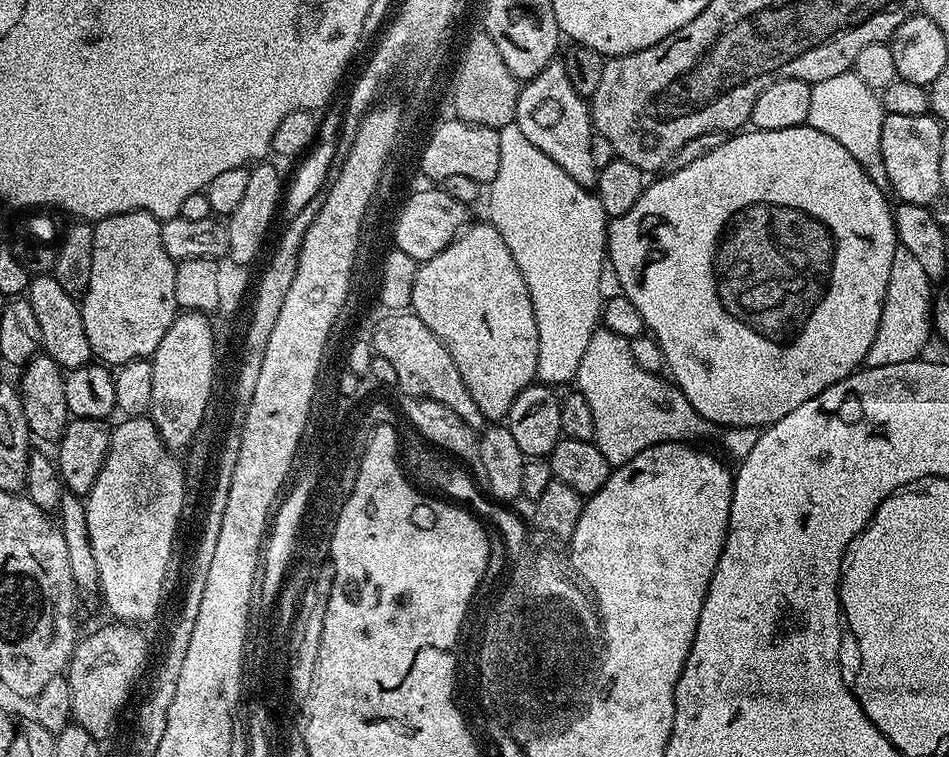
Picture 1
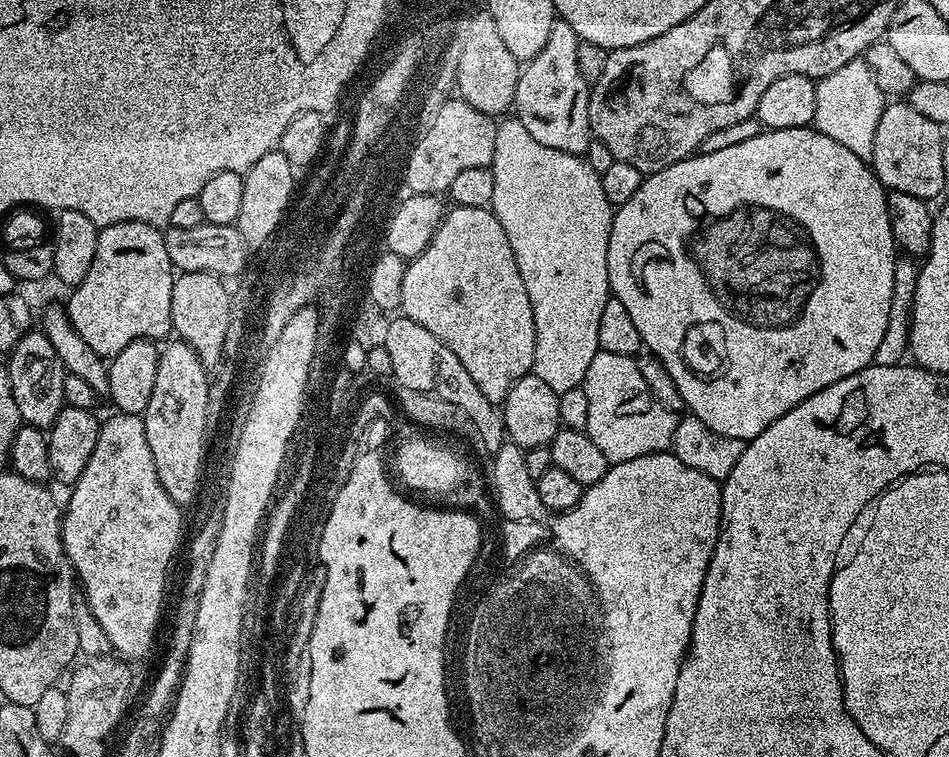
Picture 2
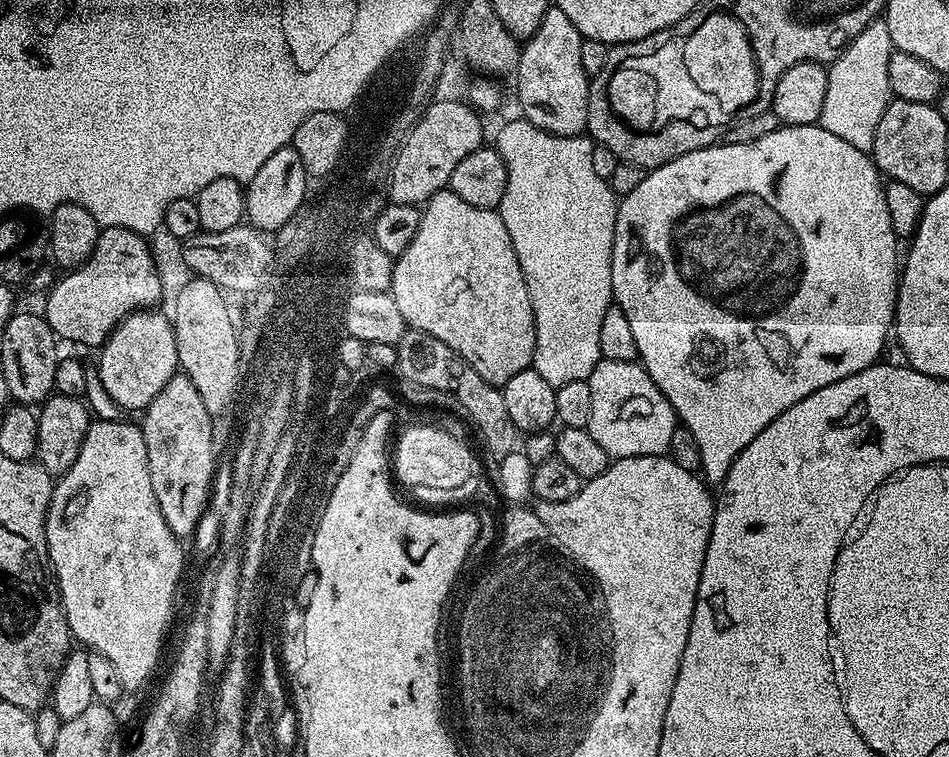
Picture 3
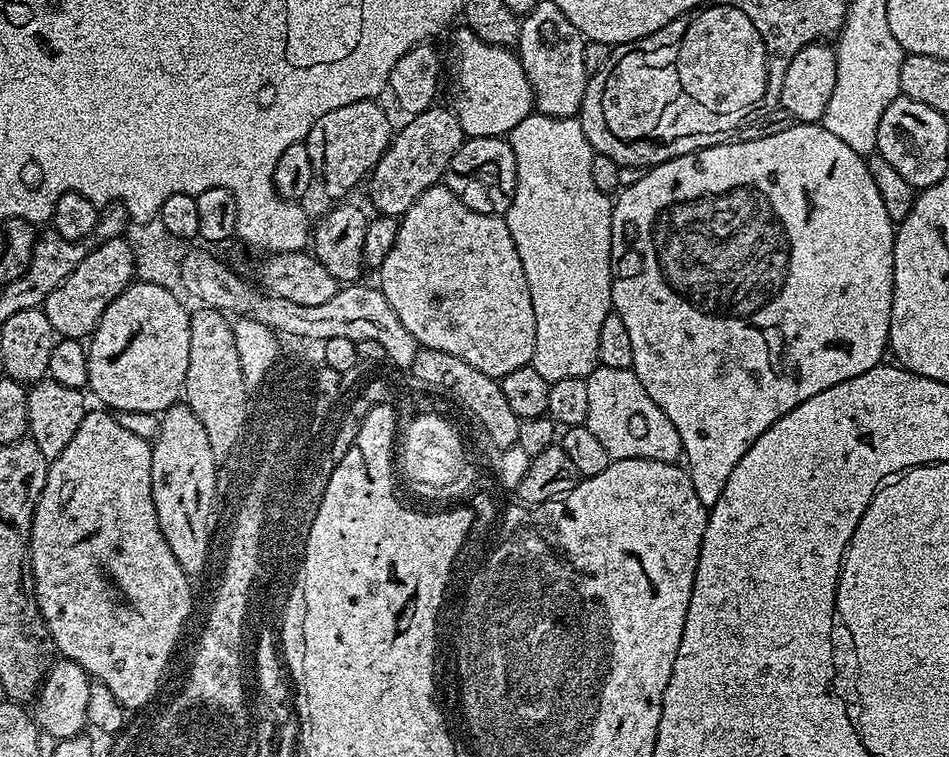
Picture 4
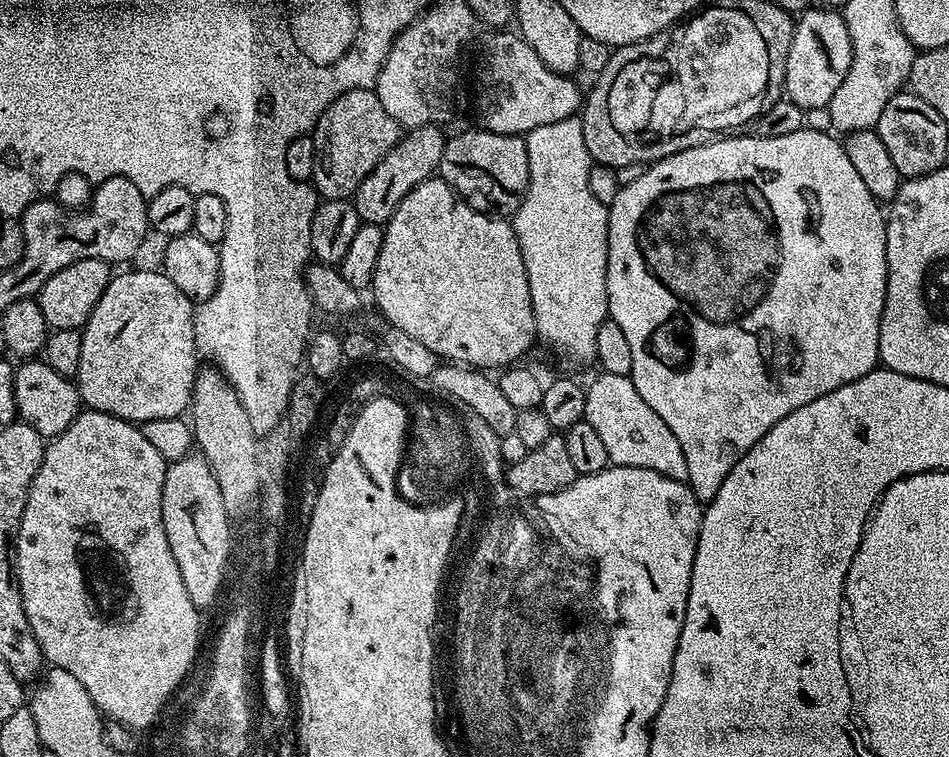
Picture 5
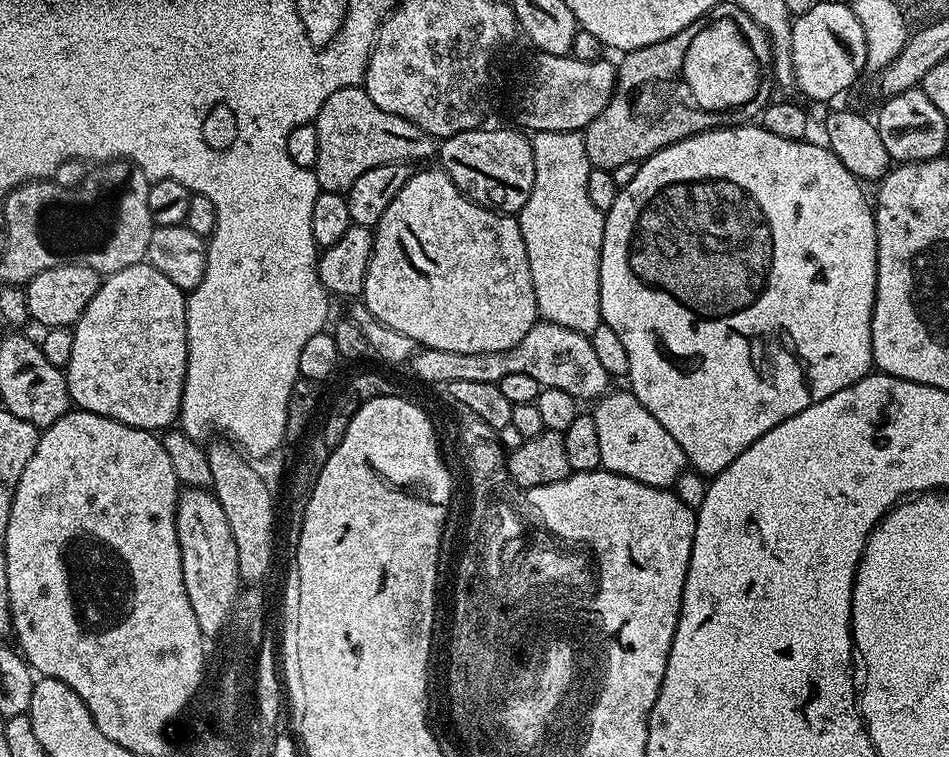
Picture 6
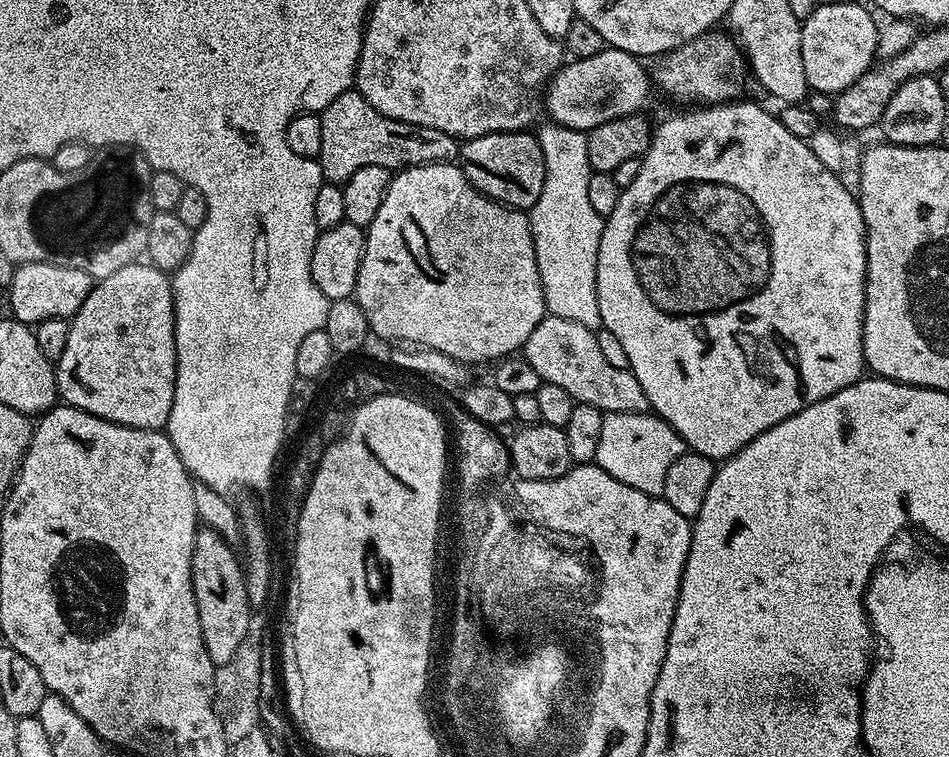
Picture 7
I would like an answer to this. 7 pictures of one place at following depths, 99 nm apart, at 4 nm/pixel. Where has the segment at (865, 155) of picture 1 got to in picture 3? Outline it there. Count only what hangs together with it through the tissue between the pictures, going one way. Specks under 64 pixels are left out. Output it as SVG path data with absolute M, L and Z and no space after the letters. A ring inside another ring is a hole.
M882 18L870 22L862 34L853 38L840 56L828 68L826 82L826 102L822 102L819 125L842 142L850 142L854 150L871 153L874 134L878 134L878 122L893 99L890 90L890 54L894 51L888 33L888 23Z

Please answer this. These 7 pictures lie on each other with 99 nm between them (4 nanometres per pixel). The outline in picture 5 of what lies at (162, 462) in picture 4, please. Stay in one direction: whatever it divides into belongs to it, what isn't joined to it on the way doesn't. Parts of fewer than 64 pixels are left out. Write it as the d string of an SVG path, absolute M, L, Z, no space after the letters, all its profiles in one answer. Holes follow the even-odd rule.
M189 454L168 464L166 478L162 482L162 526L166 526L166 542L170 542L170 550L174 554L174 562L178 562L186 594L190 594L190 602L194 602L196 608L207 610L225 587L228 559L234 555L234 537L228 511L222 502L222 490L218 490L218 482L203 456Z

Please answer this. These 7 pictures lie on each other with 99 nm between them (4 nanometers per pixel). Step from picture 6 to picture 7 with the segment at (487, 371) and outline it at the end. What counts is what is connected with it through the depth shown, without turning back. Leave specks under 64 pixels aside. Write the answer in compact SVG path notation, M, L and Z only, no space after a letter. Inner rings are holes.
M545 315L544 320L534 326L534 334L526 338L522 355L530 366L534 366L543 383L562 386L562 390L566 390L566 394L570 394L578 404L589 404L605 414L649 411L646 393L638 378L634 378L631 368L610 366L598 346L596 332L578 326L578 322Z

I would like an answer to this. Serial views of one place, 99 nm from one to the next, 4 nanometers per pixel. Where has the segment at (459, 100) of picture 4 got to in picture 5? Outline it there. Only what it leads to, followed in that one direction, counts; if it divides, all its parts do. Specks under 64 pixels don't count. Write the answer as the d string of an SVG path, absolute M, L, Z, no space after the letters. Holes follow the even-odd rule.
M492 30L489 36L484 40L484 65L480 68L480 85L476 88L476 116L480 119L479 127L485 132L493 132L494 134L506 134L507 136L524 136L530 130L534 130L538 126L546 126L550 122L562 122L562 118L570 118L577 115L582 108L582 88L572 81L573 77L568 74L561 74L550 70L546 66L546 62L542 62L542 58L538 58L538 54L534 54L534 46L530 46L515 31L512 30Z

